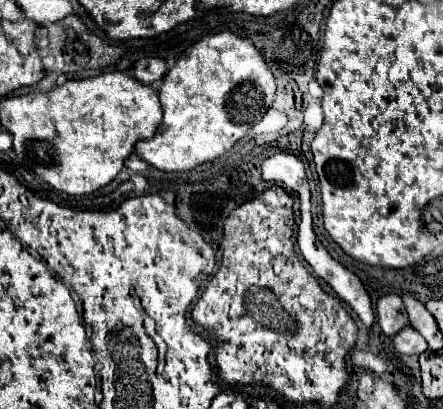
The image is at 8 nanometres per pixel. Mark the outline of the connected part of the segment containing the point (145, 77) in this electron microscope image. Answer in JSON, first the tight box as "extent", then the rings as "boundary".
{"extent":[135,57,167,85],"boundary":[[[145,57],[135,63],[135,79],[139,79],[145,85],[153,85],[161,81],[165,71],[167,71],[167,63],[159,57]]]}

